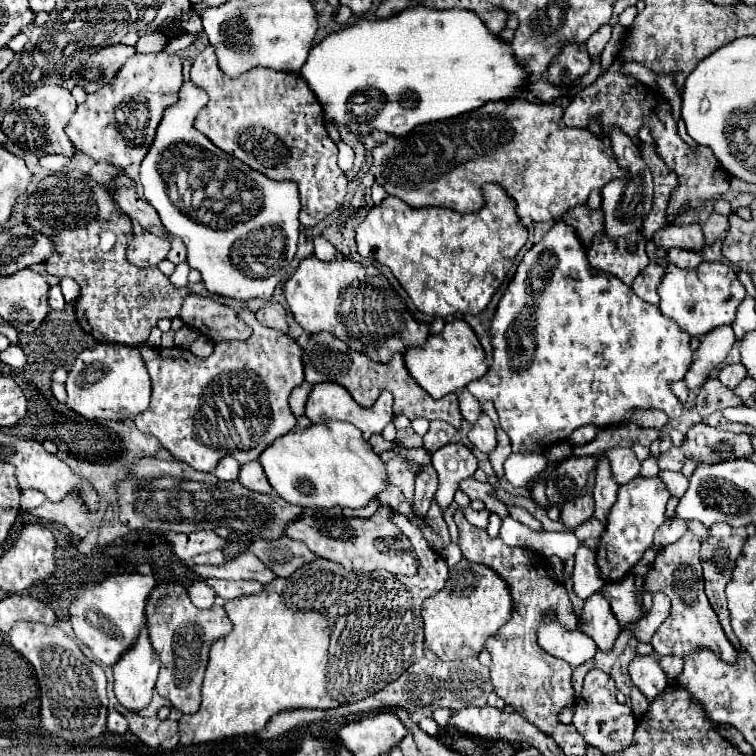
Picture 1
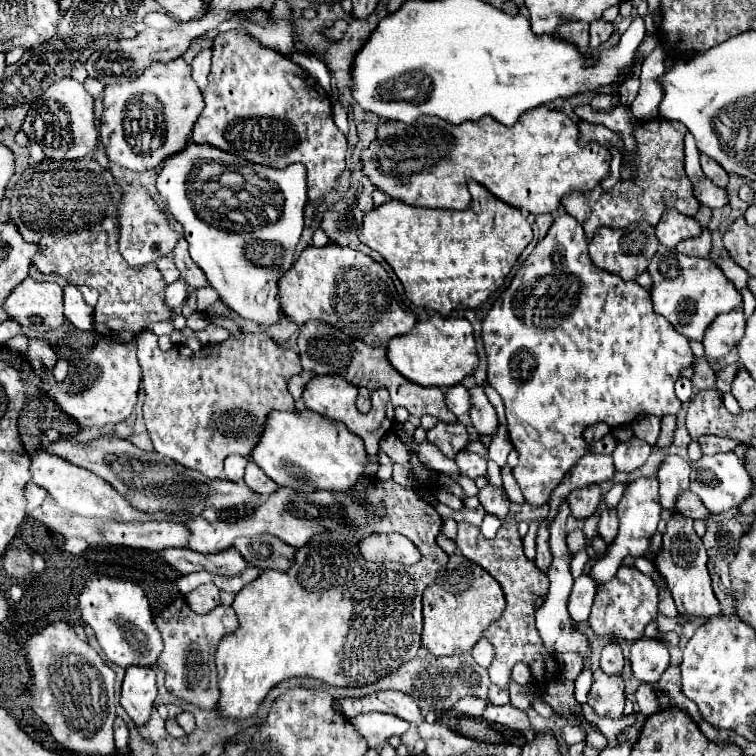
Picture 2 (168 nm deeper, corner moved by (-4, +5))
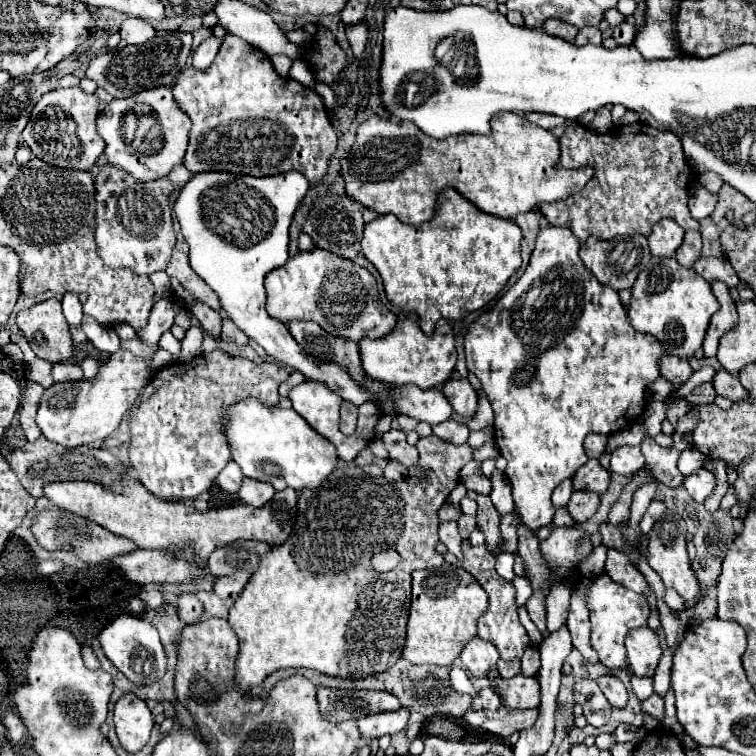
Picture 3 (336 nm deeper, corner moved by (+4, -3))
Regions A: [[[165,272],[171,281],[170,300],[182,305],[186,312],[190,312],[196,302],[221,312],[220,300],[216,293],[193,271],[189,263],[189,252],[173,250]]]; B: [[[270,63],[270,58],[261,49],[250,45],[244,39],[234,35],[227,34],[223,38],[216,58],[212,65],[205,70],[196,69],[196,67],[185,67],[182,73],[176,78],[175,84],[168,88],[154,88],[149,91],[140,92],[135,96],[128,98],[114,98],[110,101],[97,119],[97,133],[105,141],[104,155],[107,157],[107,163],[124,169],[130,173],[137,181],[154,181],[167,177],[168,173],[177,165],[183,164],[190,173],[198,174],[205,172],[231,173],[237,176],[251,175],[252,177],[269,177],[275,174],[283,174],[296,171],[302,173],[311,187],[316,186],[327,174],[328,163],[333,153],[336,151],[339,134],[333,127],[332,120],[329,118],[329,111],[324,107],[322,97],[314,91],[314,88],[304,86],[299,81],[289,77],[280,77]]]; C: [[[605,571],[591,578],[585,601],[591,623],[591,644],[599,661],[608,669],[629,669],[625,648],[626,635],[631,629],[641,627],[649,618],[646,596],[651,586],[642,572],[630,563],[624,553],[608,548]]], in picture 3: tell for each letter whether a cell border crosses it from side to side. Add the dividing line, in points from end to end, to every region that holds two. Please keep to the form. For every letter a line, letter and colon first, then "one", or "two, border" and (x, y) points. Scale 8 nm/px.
A: one
B: two, border (173, 86), (171, 92), (175, 103), (190, 121), (188, 141), (183, 159)
C: two, border (604, 572), (617, 583), (629, 590), (640, 592), (645, 596)

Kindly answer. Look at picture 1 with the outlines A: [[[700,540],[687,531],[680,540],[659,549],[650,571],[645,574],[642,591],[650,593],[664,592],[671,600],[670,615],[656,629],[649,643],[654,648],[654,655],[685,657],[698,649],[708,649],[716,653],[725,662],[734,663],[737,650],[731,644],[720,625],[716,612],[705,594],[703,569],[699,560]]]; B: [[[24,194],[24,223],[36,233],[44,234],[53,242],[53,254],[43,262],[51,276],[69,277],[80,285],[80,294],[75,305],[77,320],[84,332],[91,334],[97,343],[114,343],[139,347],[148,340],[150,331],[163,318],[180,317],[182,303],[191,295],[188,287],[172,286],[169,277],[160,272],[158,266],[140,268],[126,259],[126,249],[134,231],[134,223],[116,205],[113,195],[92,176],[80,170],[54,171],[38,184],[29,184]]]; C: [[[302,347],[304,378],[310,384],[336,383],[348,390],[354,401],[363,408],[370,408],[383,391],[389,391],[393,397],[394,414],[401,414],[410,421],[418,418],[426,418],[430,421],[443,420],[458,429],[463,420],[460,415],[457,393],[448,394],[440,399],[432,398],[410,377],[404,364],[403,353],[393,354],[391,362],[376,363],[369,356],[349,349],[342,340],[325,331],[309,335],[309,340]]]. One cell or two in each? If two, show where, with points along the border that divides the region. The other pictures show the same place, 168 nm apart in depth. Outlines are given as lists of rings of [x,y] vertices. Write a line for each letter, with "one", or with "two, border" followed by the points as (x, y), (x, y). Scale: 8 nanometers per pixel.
A: one
B: one
C: one

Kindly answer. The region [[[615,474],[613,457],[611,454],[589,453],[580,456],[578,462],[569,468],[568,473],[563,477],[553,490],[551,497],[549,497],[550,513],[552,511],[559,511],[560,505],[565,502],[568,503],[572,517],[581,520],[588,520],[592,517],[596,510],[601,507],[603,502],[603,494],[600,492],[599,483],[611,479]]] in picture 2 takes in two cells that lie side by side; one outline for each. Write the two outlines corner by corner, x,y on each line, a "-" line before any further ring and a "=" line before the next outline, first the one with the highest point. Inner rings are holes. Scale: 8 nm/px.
589,453
580,456
578,462
569,468
549,497
550,513
559,511
560,505
565,503
569,493
577,489
599,484
611,479
615,474
613,457
611,454
=
592,484
569,493
565,502
568,503
572,517
582,522
592,517
603,502
603,494
600,491
598,484

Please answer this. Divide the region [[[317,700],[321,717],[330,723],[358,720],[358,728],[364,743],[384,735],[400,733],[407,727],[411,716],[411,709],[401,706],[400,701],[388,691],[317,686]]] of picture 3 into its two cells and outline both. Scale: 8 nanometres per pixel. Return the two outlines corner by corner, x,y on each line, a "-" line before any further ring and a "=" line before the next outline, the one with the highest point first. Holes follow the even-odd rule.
317,686
317,700
321,717
330,723
401,709
400,701
392,693
380,690
=
401,706
401,709
365,715
358,719
358,728
364,743
384,735
392,736
405,730
409,723
411,709

